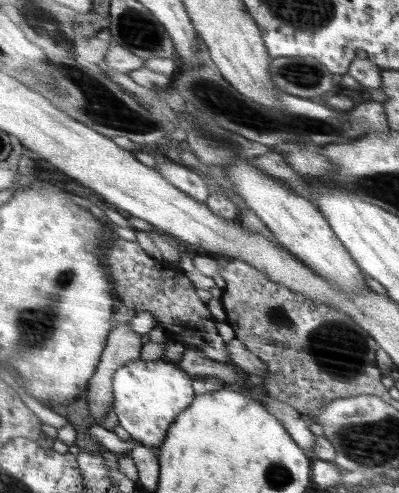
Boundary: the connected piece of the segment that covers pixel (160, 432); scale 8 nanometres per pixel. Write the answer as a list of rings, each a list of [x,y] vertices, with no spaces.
[[[164,358],[157,360],[136,359],[122,367],[114,380],[115,407],[119,415],[120,424],[133,434],[133,439],[140,441],[146,447],[162,447],[169,439],[170,429],[177,419],[197,400],[197,392],[194,387],[195,378],[180,364],[166,361]]]

